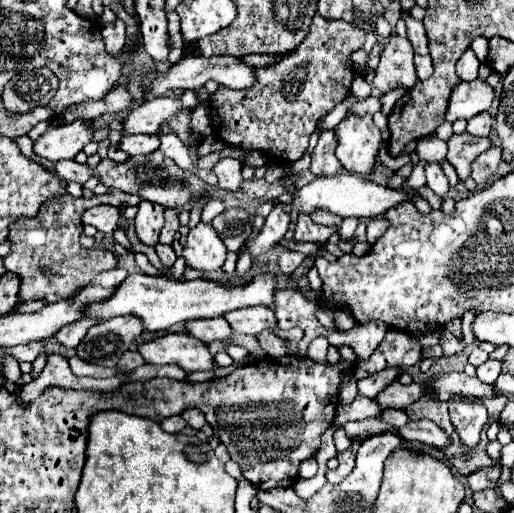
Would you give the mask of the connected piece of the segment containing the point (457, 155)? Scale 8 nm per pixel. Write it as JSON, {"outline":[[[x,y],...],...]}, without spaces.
{"outline":[[[469,132],[453,134],[447,144],[449,144],[447,160],[455,166],[461,182],[465,182],[471,176],[471,162],[481,152],[485,152],[493,146],[491,138],[477,138],[477,136],[471,136]]]}

